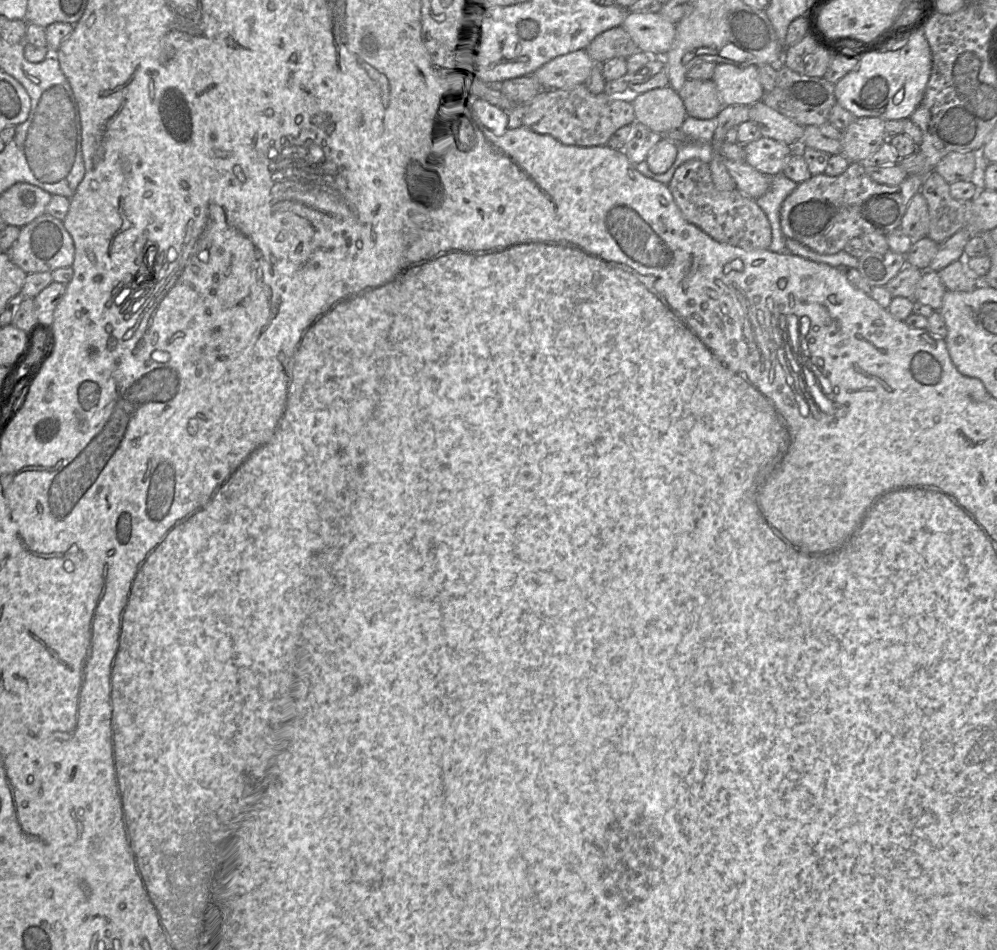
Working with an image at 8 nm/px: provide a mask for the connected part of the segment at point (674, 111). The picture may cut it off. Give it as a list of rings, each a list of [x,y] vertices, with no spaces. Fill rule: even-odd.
[[[670,86],[639,94],[631,104],[635,121],[659,134],[680,129],[688,116],[678,92]]]

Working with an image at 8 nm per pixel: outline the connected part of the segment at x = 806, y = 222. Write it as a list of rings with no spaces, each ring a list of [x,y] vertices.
[[[851,162],[845,172],[838,176],[828,176],[825,173],[813,175],[808,180],[798,184],[796,189],[784,200],[780,210],[781,229],[786,238],[793,239],[813,251],[831,255],[842,251],[846,243],[855,237],[866,233],[878,233],[887,236],[899,228],[902,218],[912,197],[920,192],[925,175],[908,175],[900,184],[889,186],[871,179],[860,162]]]

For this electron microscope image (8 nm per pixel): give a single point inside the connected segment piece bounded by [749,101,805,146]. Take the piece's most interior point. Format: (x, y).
(772, 124)

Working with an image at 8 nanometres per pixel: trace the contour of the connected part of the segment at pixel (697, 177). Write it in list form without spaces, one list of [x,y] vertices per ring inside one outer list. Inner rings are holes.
[[[699,160],[687,161],[676,170],[668,187],[685,219],[714,240],[745,250],[769,249],[772,242],[772,229],[765,212],[757,205],[755,199],[742,194],[737,188],[732,191],[717,189],[712,181],[710,164]]]

